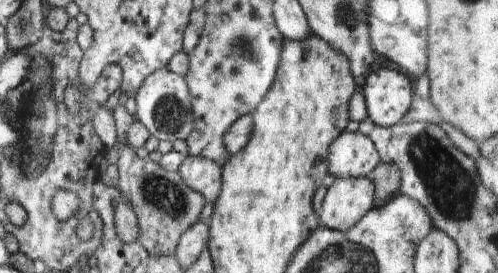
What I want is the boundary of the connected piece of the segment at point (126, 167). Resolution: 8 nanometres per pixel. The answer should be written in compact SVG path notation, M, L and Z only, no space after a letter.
M124 105L114 107L114 121L118 133L117 145L120 159L116 161L119 172L117 189L120 189L122 201L130 202L136 217L140 236L137 239L150 255L175 255L181 236L194 223L199 221L200 214L205 206L205 200L200 193L193 191L184 183L179 171L168 172L162 169L159 163L149 158L140 159L136 150L128 145L128 131L134 123L132 115Z

